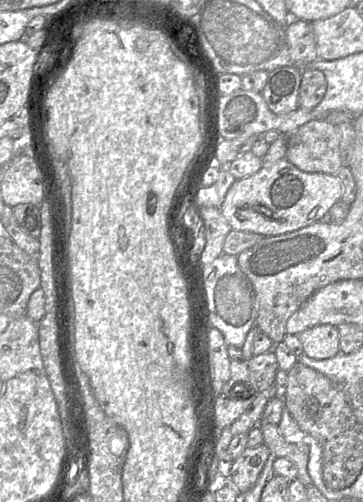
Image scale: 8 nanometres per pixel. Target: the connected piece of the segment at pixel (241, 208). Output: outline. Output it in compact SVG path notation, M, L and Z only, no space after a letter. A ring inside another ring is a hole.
M286 158L256 173L237 179L230 186L221 212L233 230L248 231L264 237L296 231L317 222L343 195L337 175L299 170Z

